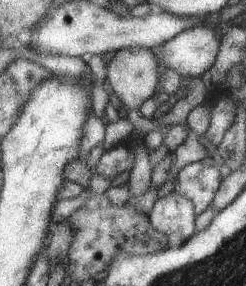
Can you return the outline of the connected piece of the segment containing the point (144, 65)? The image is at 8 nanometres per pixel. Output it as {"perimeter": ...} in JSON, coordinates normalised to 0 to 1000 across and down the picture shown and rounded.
{"perimeter":[[[516,164],[463,182],[435,224],[431,294],[520,385],[569,364],[630,322],[638,266],[634,196],[581,164]]]}

